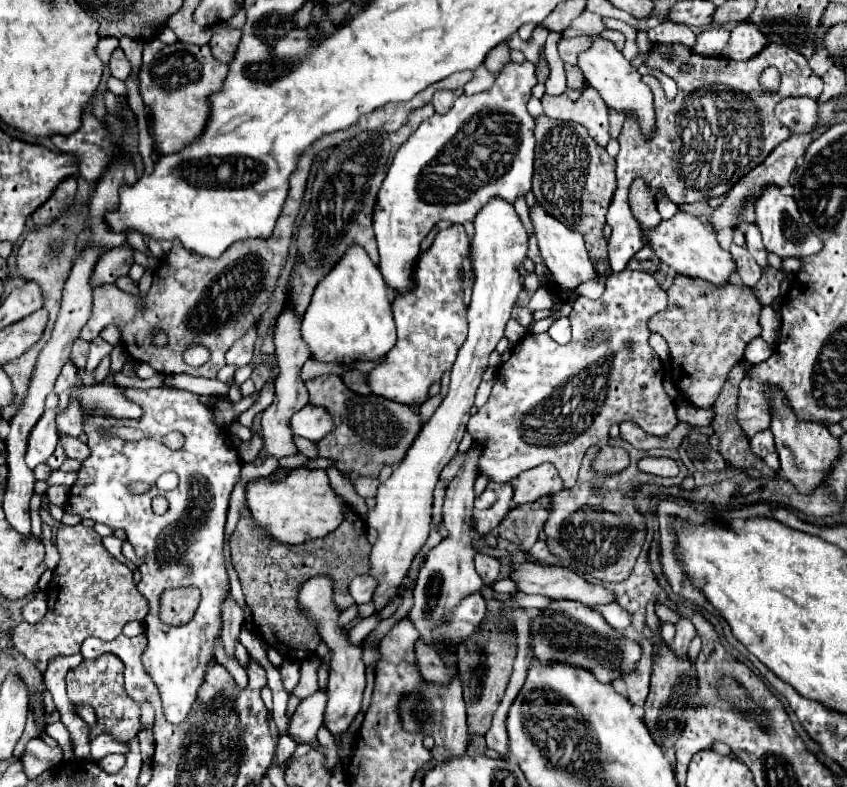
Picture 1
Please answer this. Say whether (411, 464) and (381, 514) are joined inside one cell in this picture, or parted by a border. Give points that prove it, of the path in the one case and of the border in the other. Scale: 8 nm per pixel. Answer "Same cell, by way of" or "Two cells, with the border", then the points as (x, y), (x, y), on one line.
Same cell, by way of (397, 489)

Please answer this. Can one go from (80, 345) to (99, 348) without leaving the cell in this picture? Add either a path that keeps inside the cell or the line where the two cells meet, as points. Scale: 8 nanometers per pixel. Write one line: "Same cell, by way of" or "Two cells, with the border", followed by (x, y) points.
Two cells, with the border (85, 368), (87, 358), (89, 357), (90, 343)

